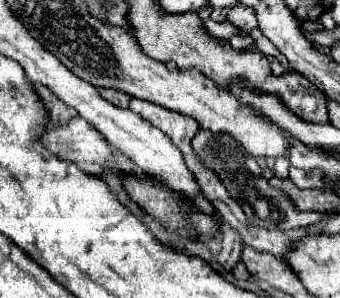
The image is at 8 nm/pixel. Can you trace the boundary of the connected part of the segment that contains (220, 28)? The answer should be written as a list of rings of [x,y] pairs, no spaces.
[[[211,19],[203,21],[205,23],[205,29],[213,35],[213,37],[221,37],[221,39],[229,39],[231,35],[235,35],[235,27],[229,25],[229,23],[215,23]]]

